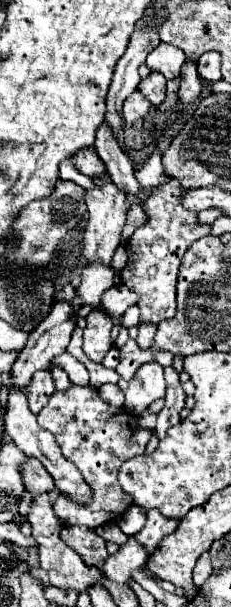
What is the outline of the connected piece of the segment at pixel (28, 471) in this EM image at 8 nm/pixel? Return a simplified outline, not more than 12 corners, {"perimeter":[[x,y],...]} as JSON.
{"perimeter":[[30,458],[22,466],[24,486],[32,496],[54,488],[46,468]]}

